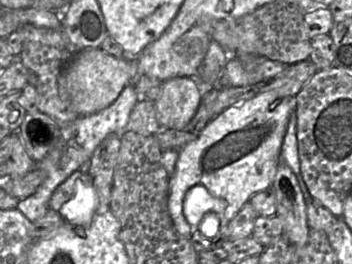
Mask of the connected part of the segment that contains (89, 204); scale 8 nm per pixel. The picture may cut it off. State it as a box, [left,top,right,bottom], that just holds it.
[60,182,99,227]

